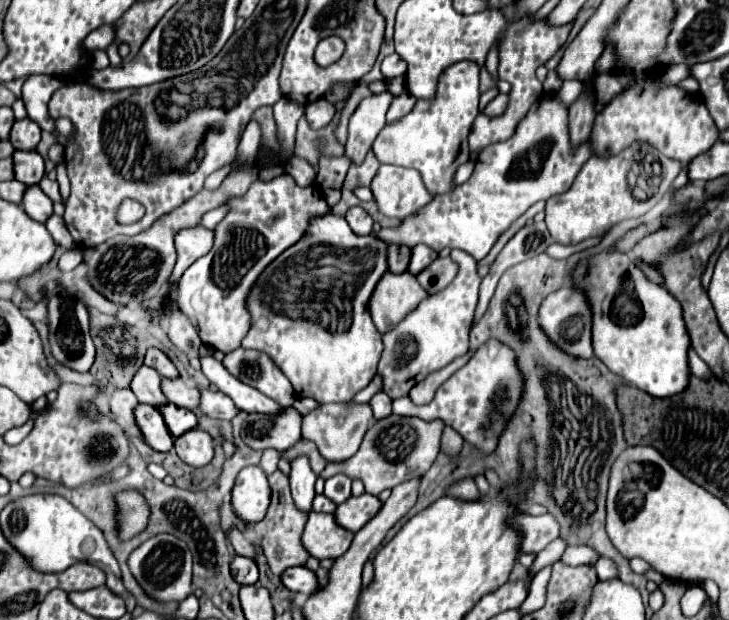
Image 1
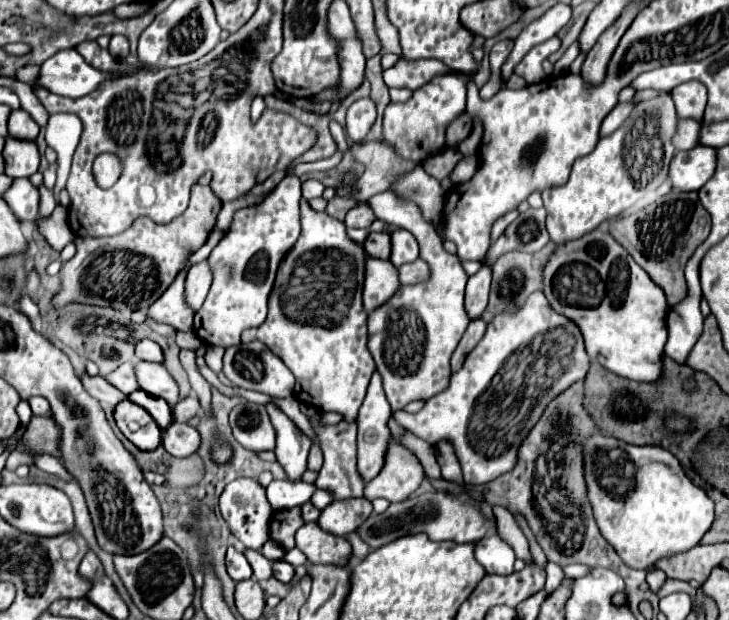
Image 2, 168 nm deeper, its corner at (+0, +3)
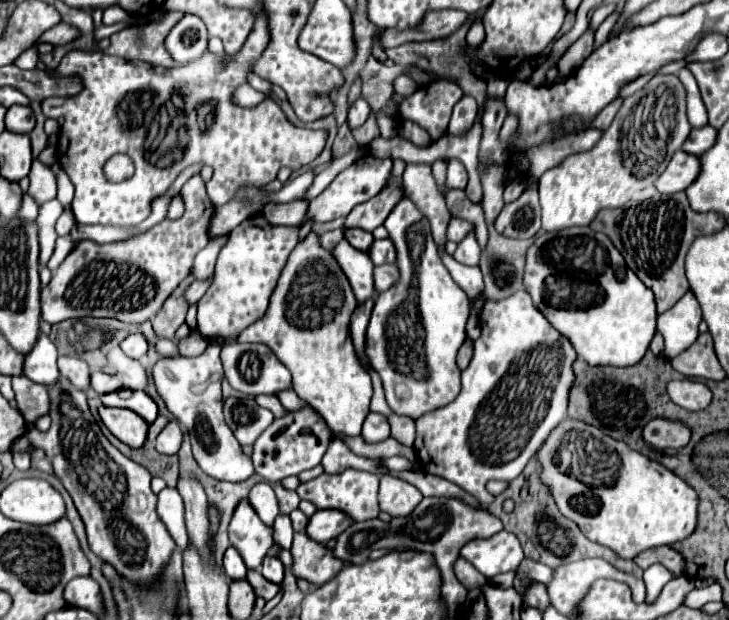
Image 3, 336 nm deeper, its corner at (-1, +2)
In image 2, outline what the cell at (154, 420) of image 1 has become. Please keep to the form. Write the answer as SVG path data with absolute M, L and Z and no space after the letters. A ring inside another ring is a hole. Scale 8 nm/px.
M129 399L117 405L115 421L121 433L139 449L151 451L161 445L161 429L159 425L155 425L155 419L147 411L143 411L143 407L131 403Z

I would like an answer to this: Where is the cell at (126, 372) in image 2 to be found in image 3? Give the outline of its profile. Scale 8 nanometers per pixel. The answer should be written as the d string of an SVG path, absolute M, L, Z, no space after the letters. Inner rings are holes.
M102 370L90 374L90 388L94 392L98 392L98 394L106 394L106 392L118 390L120 386L122 386L122 382L120 382L120 378L116 374L106 374Z

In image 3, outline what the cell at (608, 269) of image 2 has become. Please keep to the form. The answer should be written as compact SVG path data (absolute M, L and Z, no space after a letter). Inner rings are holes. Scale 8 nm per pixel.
M586 226L542 232L526 252L524 288L532 296L534 306L556 330L560 330L562 336L570 340L576 354L590 366L634 366L646 354L656 332L654 294L626 266L610 238L602 232L592 232Z

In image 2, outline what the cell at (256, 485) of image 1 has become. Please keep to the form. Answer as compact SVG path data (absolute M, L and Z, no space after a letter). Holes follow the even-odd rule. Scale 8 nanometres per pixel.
M239 477L235 481L231 481L223 495L221 495L221 513L223 519L229 523L231 533L245 545L251 549L261 549L269 537L267 537L267 525L273 513L271 503L267 501L265 495L265 487L257 481L257 479L249 479L249 477Z

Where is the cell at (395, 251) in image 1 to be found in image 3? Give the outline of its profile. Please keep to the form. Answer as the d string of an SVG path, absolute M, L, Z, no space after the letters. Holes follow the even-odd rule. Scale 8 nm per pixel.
M344 228L344 238L346 238L346 242L350 242L354 248L358 248L362 252L366 252L368 246L374 242L372 234L364 232L360 228Z

